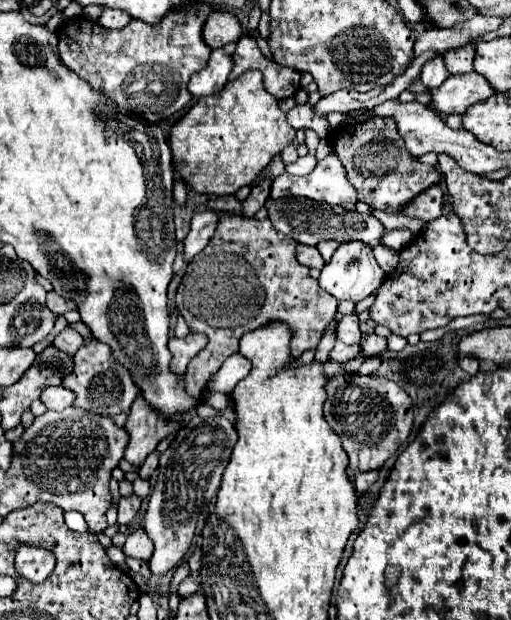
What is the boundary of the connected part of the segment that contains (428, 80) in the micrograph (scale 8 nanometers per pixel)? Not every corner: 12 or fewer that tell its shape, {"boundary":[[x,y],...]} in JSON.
{"boundary":[[442,54],[424,64],[420,80],[438,88],[450,74]]}

